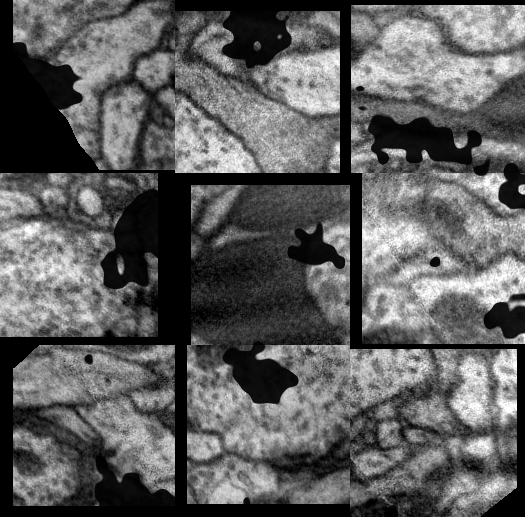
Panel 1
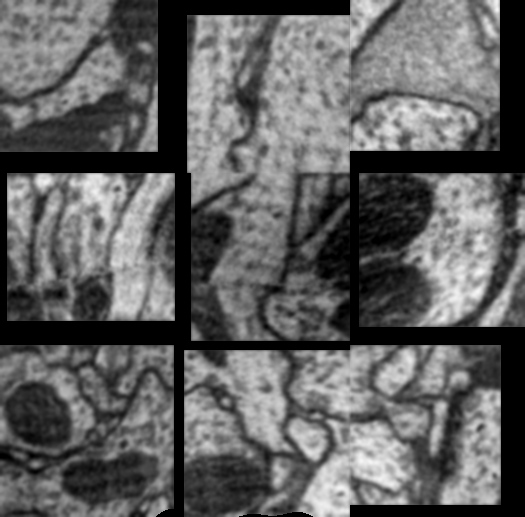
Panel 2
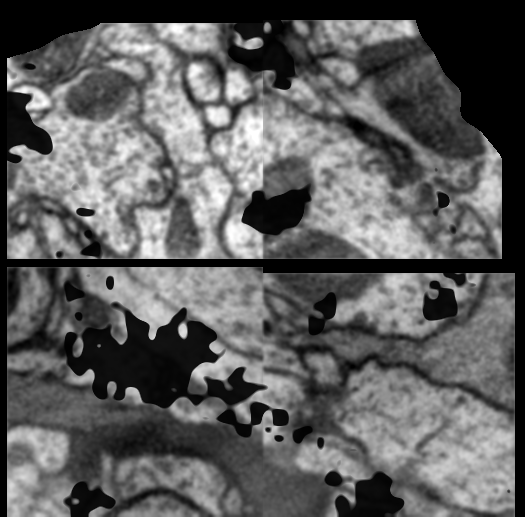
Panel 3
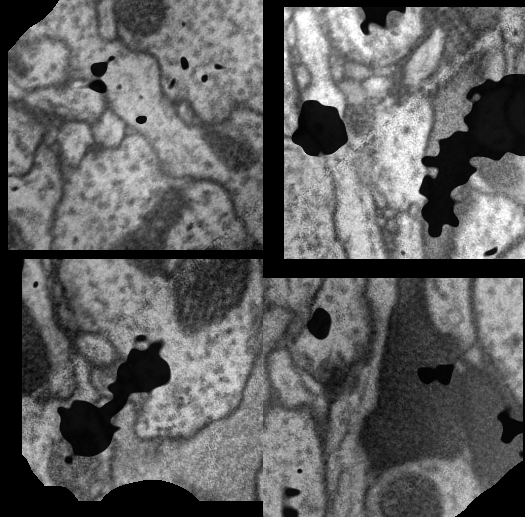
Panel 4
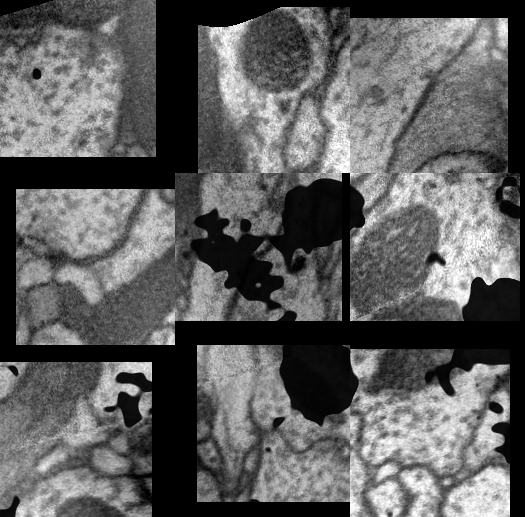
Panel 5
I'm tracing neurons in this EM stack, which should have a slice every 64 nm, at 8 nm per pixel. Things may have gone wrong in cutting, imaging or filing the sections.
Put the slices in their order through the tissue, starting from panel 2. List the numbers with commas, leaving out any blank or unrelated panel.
2, 5, 3, 4, 1

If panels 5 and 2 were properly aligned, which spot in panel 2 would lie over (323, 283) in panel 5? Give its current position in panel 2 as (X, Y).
(294, 237)

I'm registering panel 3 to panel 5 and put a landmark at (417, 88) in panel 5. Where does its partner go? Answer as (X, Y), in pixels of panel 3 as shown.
(486, 408)

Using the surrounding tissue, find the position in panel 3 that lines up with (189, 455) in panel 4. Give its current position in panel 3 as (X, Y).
(474, 319)

